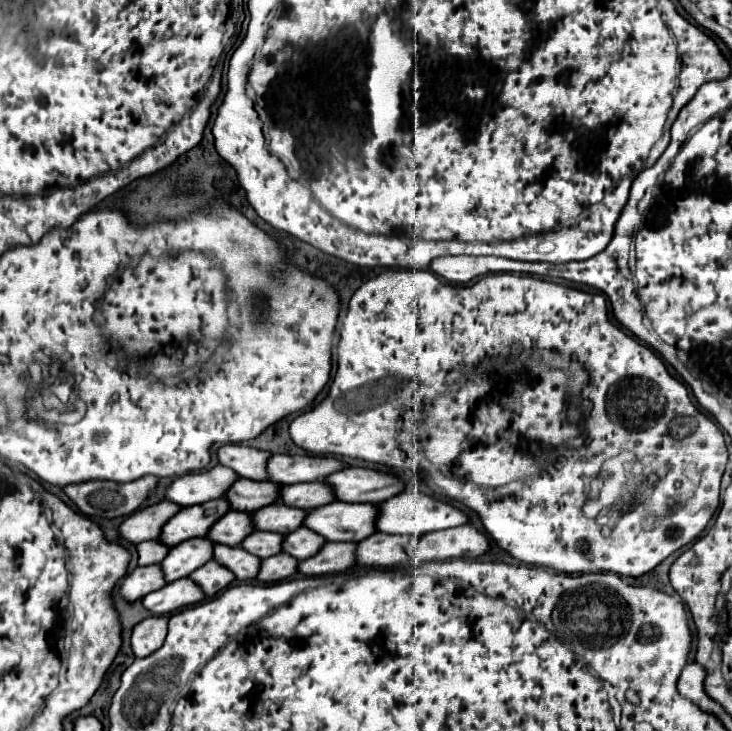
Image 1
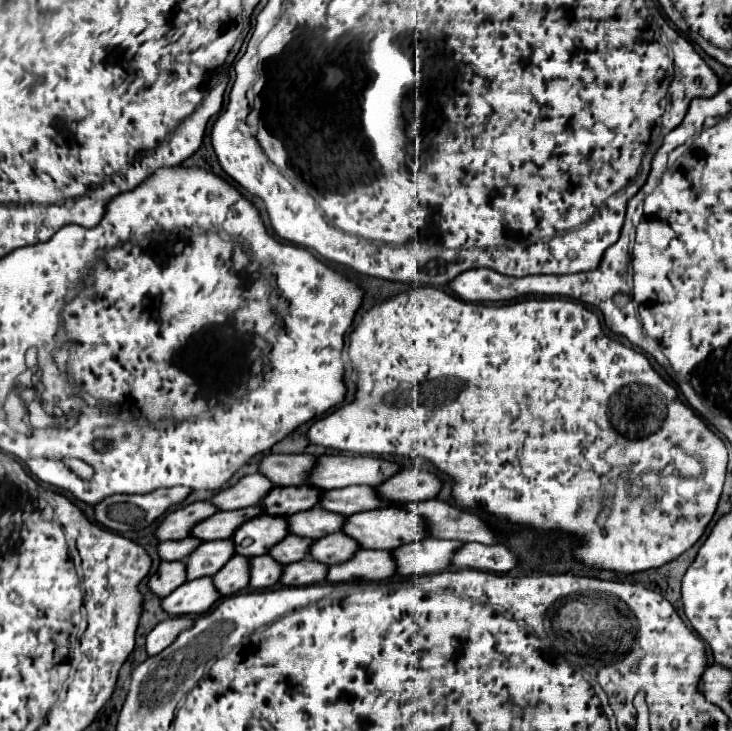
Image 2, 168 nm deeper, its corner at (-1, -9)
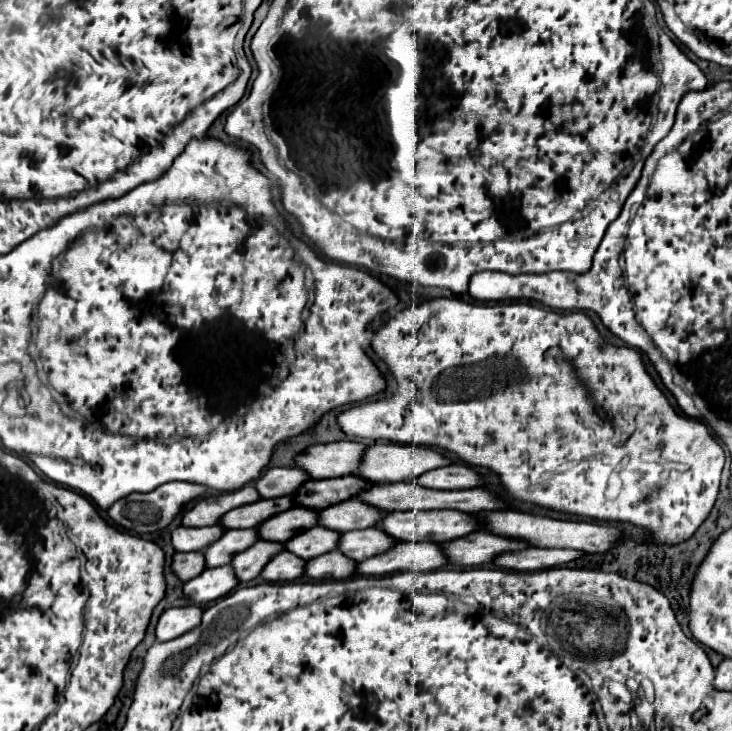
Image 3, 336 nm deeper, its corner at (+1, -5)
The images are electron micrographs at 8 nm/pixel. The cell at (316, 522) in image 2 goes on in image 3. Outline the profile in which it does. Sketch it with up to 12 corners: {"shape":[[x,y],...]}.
{"shape":[[356,500],[318,512],[318,526],[344,534],[368,528],[382,512]]}

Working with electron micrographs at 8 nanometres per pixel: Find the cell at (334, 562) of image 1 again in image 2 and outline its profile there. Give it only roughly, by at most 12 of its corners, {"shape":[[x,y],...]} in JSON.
{"shape":[[360,550],[330,566],[330,582],[380,582],[396,568],[390,552]]}

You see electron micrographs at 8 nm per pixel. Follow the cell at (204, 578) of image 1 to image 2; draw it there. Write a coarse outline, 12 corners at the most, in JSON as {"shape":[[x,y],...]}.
{"shape":[[234,554],[214,574],[222,596],[248,586],[250,558]]}

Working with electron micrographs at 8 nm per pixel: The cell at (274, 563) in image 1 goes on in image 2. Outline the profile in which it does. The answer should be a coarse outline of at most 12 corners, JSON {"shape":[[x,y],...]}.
{"shape":[[304,558],[284,566],[280,584],[310,586],[326,580],[328,564]]}

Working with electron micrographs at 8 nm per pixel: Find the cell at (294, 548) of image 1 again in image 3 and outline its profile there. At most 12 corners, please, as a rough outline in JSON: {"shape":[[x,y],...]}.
{"shape":[[376,528],[344,532],[338,552],[350,560],[366,560],[390,548]]}

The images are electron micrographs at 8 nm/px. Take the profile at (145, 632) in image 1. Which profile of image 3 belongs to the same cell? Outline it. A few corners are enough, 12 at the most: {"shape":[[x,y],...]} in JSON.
{"shape":[[198,606],[166,610],[156,640],[182,636],[200,624]]}

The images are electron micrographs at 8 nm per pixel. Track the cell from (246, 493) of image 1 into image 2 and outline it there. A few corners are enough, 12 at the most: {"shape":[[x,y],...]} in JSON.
{"shape":[[276,486],[262,506],[272,516],[292,516],[318,504],[324,490]]}

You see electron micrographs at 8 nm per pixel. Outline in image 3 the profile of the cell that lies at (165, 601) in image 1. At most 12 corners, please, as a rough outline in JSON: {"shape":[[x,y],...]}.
{"shape":[[230,566],[206,568],[184,584],[184,596],[208,604],[238,584]]}

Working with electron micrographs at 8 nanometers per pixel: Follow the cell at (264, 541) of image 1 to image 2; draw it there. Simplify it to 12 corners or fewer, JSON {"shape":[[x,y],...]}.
{"shape":[[286,536],[270,556],[280,564],[306,558],[314,540]]}

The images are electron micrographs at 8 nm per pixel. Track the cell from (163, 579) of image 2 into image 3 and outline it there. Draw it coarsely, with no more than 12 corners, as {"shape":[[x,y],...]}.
{"shape":[[176,552],[172,572],[188,582],[204,570],[202,552]]}

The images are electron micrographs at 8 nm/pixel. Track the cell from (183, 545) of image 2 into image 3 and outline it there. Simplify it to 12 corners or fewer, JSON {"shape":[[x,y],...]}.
{"shape":[[178,526],[172,532],[176,552],[202,552],[224,530]]}

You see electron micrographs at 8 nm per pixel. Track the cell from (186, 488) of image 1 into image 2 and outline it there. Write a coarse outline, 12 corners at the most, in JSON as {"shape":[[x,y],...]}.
{"shape":[[256,472],[218,492],[210,502],[220,510],[260,504],[274,488]]}

